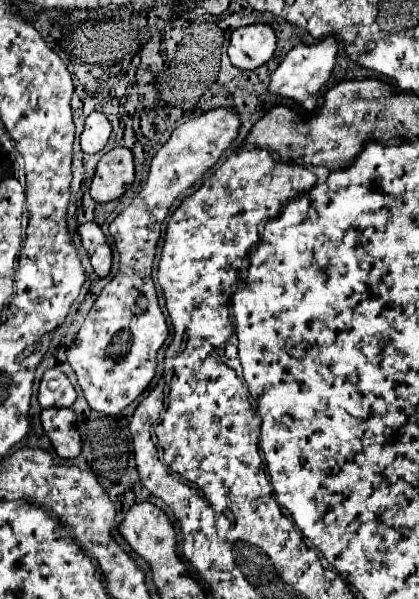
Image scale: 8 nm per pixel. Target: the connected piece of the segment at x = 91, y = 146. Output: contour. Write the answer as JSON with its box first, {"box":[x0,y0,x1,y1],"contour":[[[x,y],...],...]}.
{"box":[81,111,111,153],"contour":[[[93,111],[87,121],[85,121],[85,129],[81,133],[81,149],[85,153],[97,153],[101,151],[111,135],[111,123],[107,121],[107,117],[99,111]]]}

